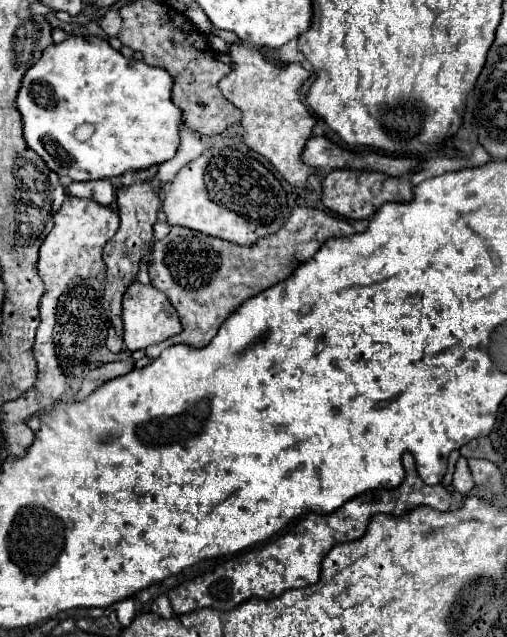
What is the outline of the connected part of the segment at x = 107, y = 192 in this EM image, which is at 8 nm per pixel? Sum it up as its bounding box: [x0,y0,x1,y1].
[67,178,115,204]

